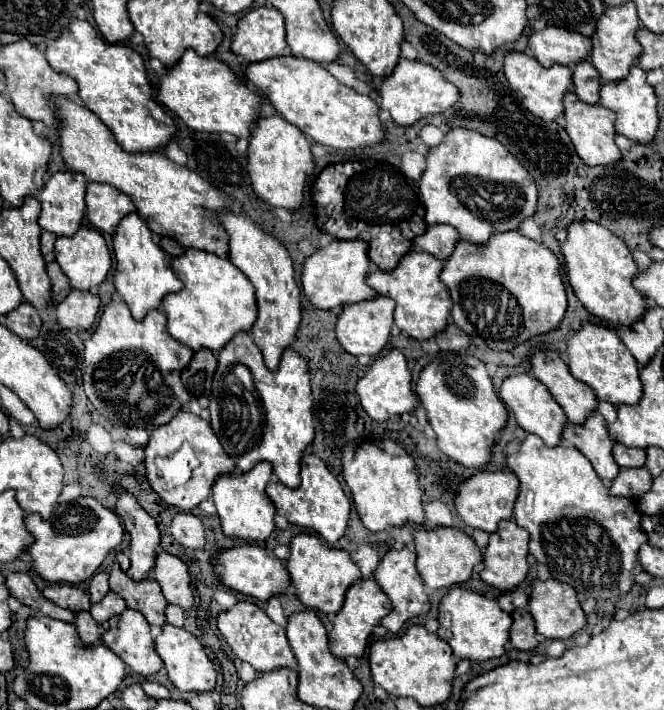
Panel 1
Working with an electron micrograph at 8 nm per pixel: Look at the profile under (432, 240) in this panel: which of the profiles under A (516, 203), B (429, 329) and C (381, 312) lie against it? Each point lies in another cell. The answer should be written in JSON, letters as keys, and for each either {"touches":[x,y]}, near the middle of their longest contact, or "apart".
{"A":{"touches":[449,225]},"B":{"touches":[428,253]},"C":"apart"}

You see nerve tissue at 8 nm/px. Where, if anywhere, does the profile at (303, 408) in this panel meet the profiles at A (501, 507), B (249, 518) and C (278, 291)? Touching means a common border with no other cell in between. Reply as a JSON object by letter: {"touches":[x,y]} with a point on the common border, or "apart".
{"A":"apart","B":{"touches":[255,464]},"C":{"touches":[262,354]}}

